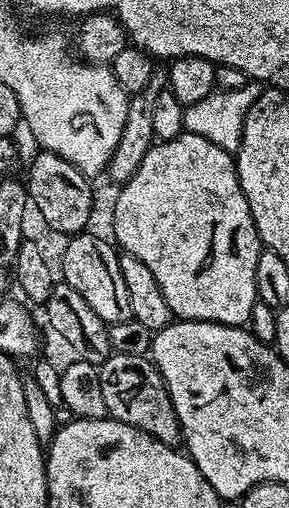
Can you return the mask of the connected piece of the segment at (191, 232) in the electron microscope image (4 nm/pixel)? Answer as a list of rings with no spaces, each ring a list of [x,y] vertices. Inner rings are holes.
[[[187,134],[176,135],[174,139],[155,141],[148,156],[140,160],[140,168],[136,168],[133,176],[127,182],[121,183],[118,199],[114,202],[114,238],[113,241],[125,253],[136,256],[156,276],[156,284],[160,284],[160,292],[164,292],[164,300],[168,300],[168,308],[172,308],[175,319],[192,322],[219,322],[225,326],[245,327],[250,320],[254,303],[258,301],[256,292],[256,260],[260,256],[263,244],[258,238],[258,229],[252,220],[252,212],[248,208],[248,200],[240,188],[238,179],[238,163],[231,151],[212,144],[212,140],[204,140],[204,136]]]

